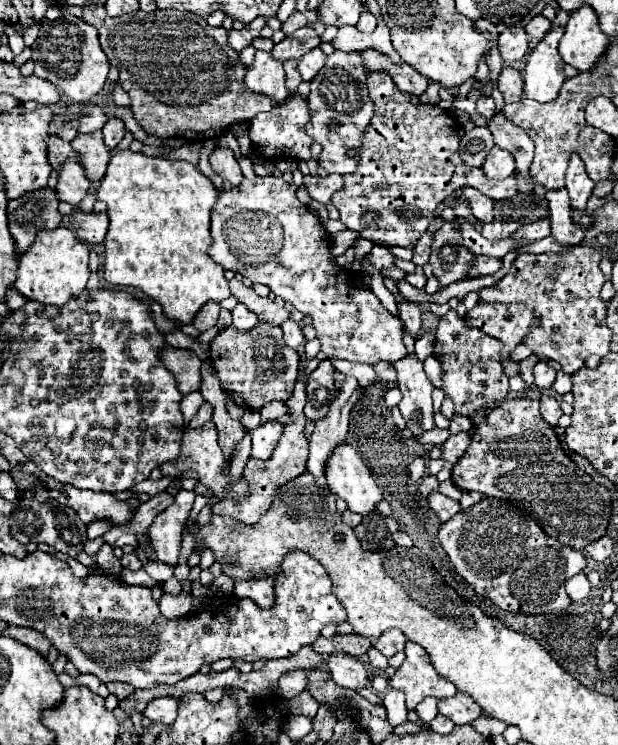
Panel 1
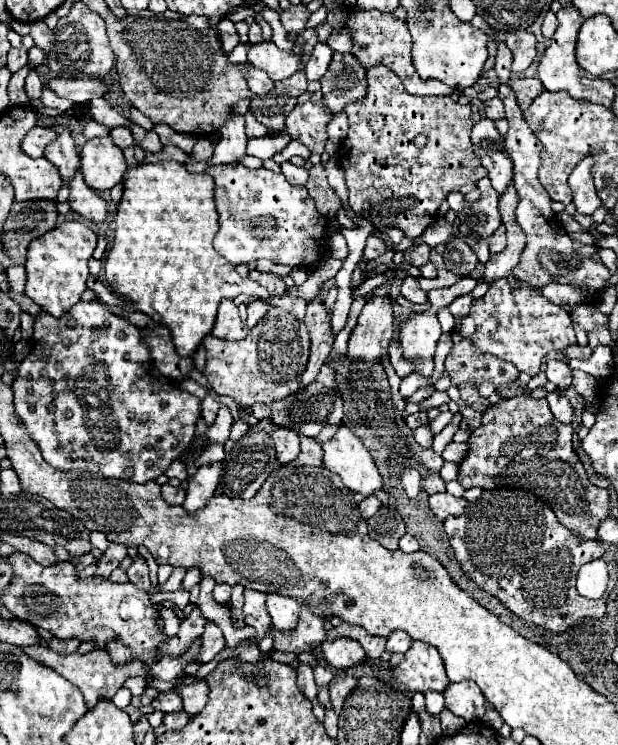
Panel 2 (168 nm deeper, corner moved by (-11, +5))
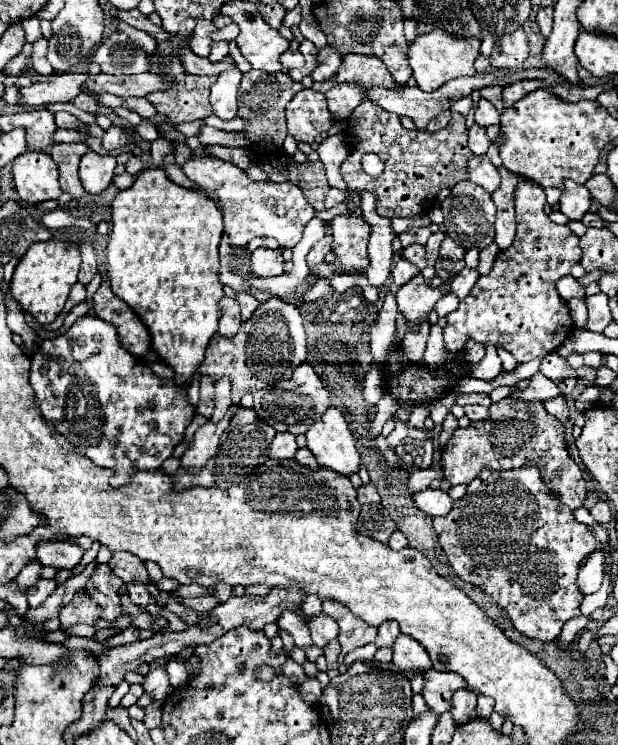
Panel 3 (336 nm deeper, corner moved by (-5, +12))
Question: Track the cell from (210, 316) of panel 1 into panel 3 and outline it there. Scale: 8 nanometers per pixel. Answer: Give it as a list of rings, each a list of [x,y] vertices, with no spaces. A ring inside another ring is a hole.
[[[225,296],[225,298],[221,298],[219,306],[223,310],[223,314],[219,318],[219,334],[231,338],[231,336],[235,336],[239,332],[239,326],[241,326],[239,304],[235,300],[231,300],[231,298]]]

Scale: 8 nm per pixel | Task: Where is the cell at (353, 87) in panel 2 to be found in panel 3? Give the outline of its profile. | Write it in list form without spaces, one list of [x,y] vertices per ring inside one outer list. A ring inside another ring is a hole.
[[[329,46],[321,48],[317,54],[317,68],[311,74],[313,80],[323,82],[323,80],[333,78],[341,68],[341,60],[343,60],[343,56],[339,52],[335,52],[333,48],[329,48]]]

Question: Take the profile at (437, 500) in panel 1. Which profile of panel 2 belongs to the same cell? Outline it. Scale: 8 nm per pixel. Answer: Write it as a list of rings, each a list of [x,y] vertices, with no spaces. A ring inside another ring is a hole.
[[[435,493],[435,495],[429,495],[429,505],[431,505],[431,511],[435,513],[435,517],[439,521],[445,521],[447,517],[459,517],[467,505],[465,499],[457,499],[449,493]]]

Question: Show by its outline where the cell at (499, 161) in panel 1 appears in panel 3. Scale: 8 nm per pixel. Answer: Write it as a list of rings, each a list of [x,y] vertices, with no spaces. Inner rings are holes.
[[[473,156],[469,160],[469,180],[483,186],[487,192],[493,192],[499,186],[497,168],[489,162],[487,156]]]

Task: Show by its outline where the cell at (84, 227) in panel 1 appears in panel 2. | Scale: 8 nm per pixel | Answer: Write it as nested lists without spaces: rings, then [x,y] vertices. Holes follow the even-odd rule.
[[[75,171],[69,183],[69,205],[75,213],[91,219],[93,223],[103,223],[107,219],[105,201],[85,185],[81,171]]]

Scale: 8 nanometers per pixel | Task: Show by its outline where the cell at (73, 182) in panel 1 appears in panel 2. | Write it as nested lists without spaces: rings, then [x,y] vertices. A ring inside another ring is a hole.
[[[53,125],[51,129],[57,133],[57,139],[45,147],[45,159],[51,161],[59,169],[63,181],[69,183],[71,175],[79,169],[79,155],[75,151],[75,143],[67,127]]]

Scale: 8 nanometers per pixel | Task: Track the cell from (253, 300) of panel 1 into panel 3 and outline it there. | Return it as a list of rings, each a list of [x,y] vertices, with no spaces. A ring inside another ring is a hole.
[[[257,248],[251,254],[251,268],[253,268],[253,274],[261,276],[261,278],[279,276],[279,274],[283,274],[283,258],[275,250]]]

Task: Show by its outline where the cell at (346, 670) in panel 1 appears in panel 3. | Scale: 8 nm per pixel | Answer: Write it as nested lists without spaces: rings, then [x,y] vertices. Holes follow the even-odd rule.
[[[319,614],[315,618],[309,620],[309,630],[311,630],[311,640],[315,646],[319,648],[325,648],[331,640],[337,640],[337,622],[325,614]]]

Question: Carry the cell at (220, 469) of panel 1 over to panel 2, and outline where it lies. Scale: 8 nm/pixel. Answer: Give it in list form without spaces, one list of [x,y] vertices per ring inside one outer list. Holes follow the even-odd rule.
[[[221,405],[215,423],[209,425],[209,429],[205,433],[205,443],[225,443],[229,439],[231,423],[233,423],[231,409],[227,405]]]

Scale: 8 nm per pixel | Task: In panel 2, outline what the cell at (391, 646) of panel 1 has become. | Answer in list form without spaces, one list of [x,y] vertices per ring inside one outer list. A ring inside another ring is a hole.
[[[393,631],[389,637],[387,637],[387,645],[385,649],[389,653],[405,653],[409,647],[411,647],[411,637],[405,633],[405,631]]]

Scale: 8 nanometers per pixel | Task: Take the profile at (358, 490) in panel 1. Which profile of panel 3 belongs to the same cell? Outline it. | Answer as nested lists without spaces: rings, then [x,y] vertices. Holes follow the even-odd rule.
[[[329,406],[327,412],[307,430],[307,448],[317,462],[339,474],[359,472],[361,458],[355,448],[353,434],[339,408]]]

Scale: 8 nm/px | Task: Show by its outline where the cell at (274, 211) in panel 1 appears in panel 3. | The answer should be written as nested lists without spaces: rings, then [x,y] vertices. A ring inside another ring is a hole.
[[[211,156],[193,158],[183,166],[183,172],[205,192],[217,194],[219,202],[223,204],[223,234],[229,238],[229,244],[237,244],[237,248],[249,244],[255,236],[275,238],[281,248],[295,248],[295,244],[301,240],[303,228],[315,216],[315,210],[307,204],[303,192],[291,182],[255,182],[233,162]]]

